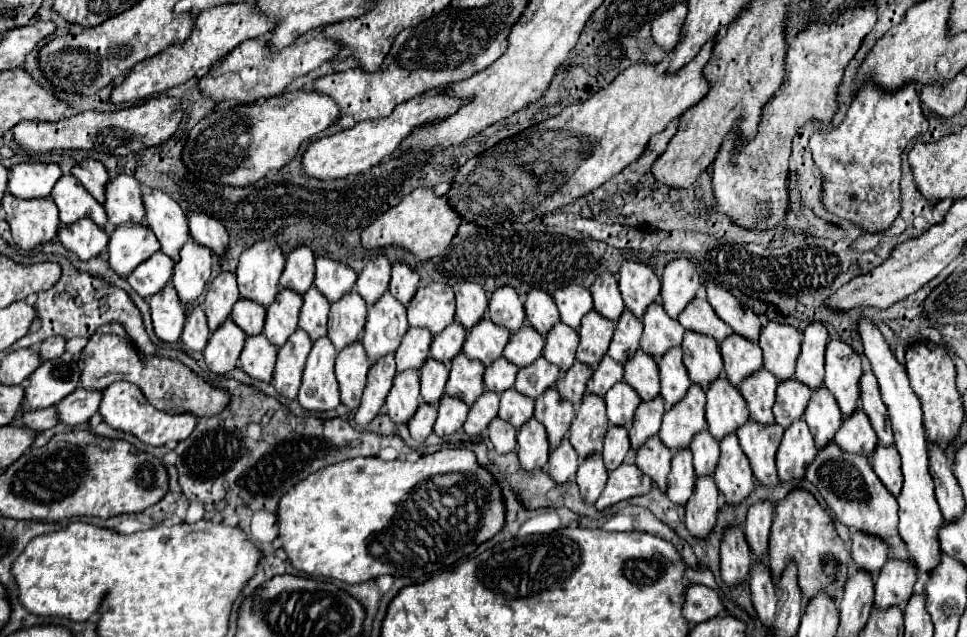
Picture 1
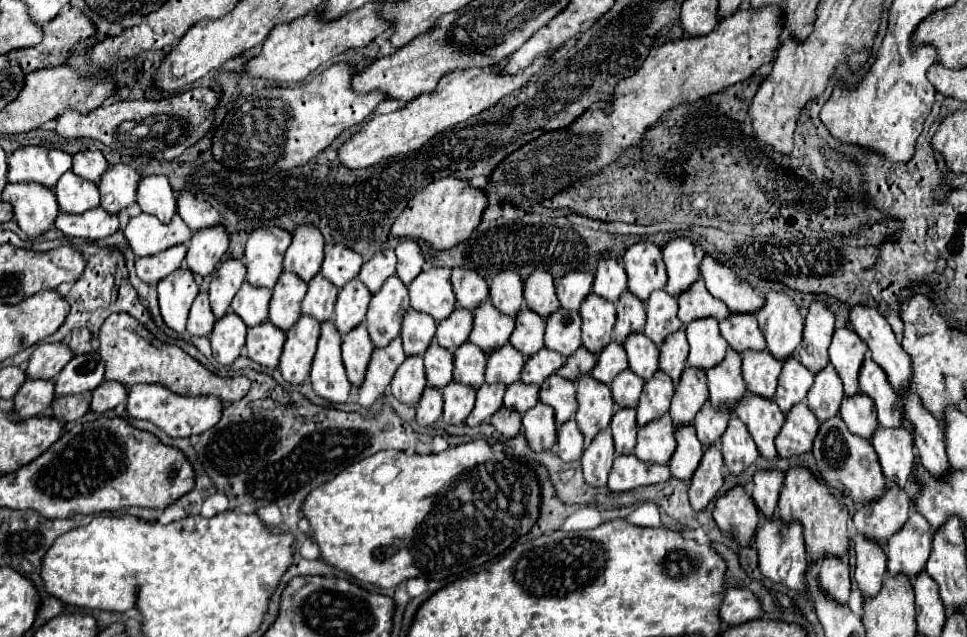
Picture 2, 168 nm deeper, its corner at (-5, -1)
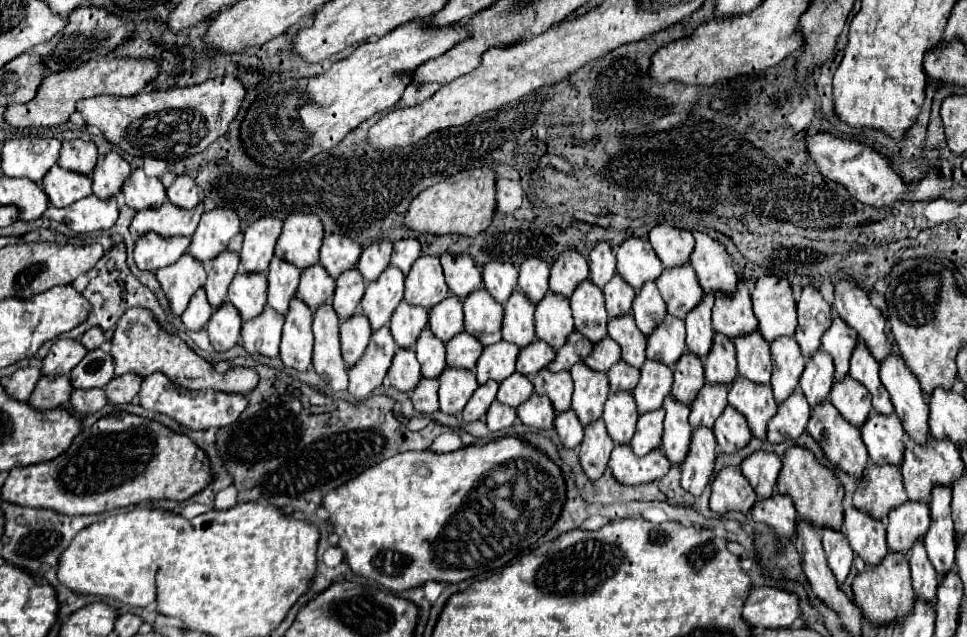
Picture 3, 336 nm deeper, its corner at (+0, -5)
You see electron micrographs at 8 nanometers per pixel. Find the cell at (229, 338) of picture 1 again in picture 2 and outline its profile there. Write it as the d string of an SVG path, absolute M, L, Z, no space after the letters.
M226 313L216 321L212 335L212 355L220 365L232 365L246 343L246 325L236 313Z

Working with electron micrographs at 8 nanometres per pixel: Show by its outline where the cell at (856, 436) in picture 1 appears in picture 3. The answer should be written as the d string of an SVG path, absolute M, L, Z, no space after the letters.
M845 375L841 381L833 383L829 401L839 409L839 413L855 427L861 427L863 421L871 415L871 393L859 381Z

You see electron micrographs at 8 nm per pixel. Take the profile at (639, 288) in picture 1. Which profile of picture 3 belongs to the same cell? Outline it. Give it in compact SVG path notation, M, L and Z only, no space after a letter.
M627 237L617 249L617 273L639 291L645 281L655 281L663 271L651 243L641 237Z

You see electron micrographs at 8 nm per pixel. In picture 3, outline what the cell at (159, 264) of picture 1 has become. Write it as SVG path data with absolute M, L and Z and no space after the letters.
M141 235L135 241L135 263L141 271L157 271L167 267L167 263L175 263L189 247L191 239L175 237L163 239L161 235Z

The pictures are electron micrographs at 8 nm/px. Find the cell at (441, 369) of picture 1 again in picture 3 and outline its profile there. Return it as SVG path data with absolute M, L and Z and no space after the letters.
M425 327L415 343L417 359L421 363L421 373L427 379L437 379L443 369L447 367L445 363L445 343L437 339L429 327Z

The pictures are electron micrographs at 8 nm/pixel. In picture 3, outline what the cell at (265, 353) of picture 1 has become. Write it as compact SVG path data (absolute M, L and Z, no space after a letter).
M265 307L261 315L243 323L243 329L241 329L243 347L249 353L261 353L267 357L277 357L283 321L285 321L283 315L271 311L271 307Z

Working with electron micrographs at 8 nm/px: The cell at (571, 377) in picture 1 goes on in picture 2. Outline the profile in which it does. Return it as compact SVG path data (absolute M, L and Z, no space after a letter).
M580 347L576 353L572 353L566 361L566 365L558 371L560 377L564 379L572 379L572 381L578 381L580 375L588 375L596 365L596 355L586 351L584 347Z

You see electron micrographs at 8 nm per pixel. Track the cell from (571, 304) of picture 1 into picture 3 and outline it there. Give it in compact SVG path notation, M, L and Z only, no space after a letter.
M563 251L559 259L551 267L551 277L549 277L549 289L553 293L569 297L575 287L589 277L589 265L579 251Z

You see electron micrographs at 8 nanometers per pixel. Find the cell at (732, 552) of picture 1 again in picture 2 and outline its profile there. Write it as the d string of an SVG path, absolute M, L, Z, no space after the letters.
M742 487L730 489L718 497L714 521L722 533L730 535L740 547L752 547L754 533L760 523L760 513Z

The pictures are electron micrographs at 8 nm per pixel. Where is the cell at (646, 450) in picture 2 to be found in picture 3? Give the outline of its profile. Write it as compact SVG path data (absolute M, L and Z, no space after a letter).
M651 411L647 415L641 415L637 421L637 431L631 439L631 447L635 455L647 455L651 449L657 449L661 445L663 437L663 419L665 411Z

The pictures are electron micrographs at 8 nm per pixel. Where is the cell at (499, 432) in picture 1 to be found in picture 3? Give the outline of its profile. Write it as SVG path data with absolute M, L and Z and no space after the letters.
M495 399L495 403L491 403L491 407L489 407L489 411L487 411L487 427L489 427L491 431L501 431L501 429L513 425L515 419L517 419L515 409L499 403L497 399Z

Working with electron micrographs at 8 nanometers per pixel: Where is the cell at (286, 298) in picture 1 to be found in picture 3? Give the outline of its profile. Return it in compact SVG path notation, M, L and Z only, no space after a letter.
M273 257L267 279L269 279L269 295L267 305L271 305L279 313L287 313L289 301L297 291L301 271L297 267L291 267L291 263L283 263L283 259Z

